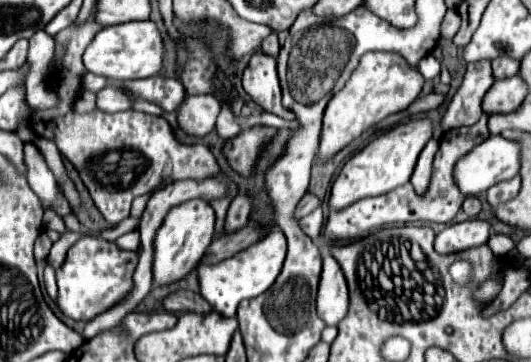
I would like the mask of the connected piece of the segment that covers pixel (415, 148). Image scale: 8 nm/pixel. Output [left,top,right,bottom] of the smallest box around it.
[329,118,433,210]

